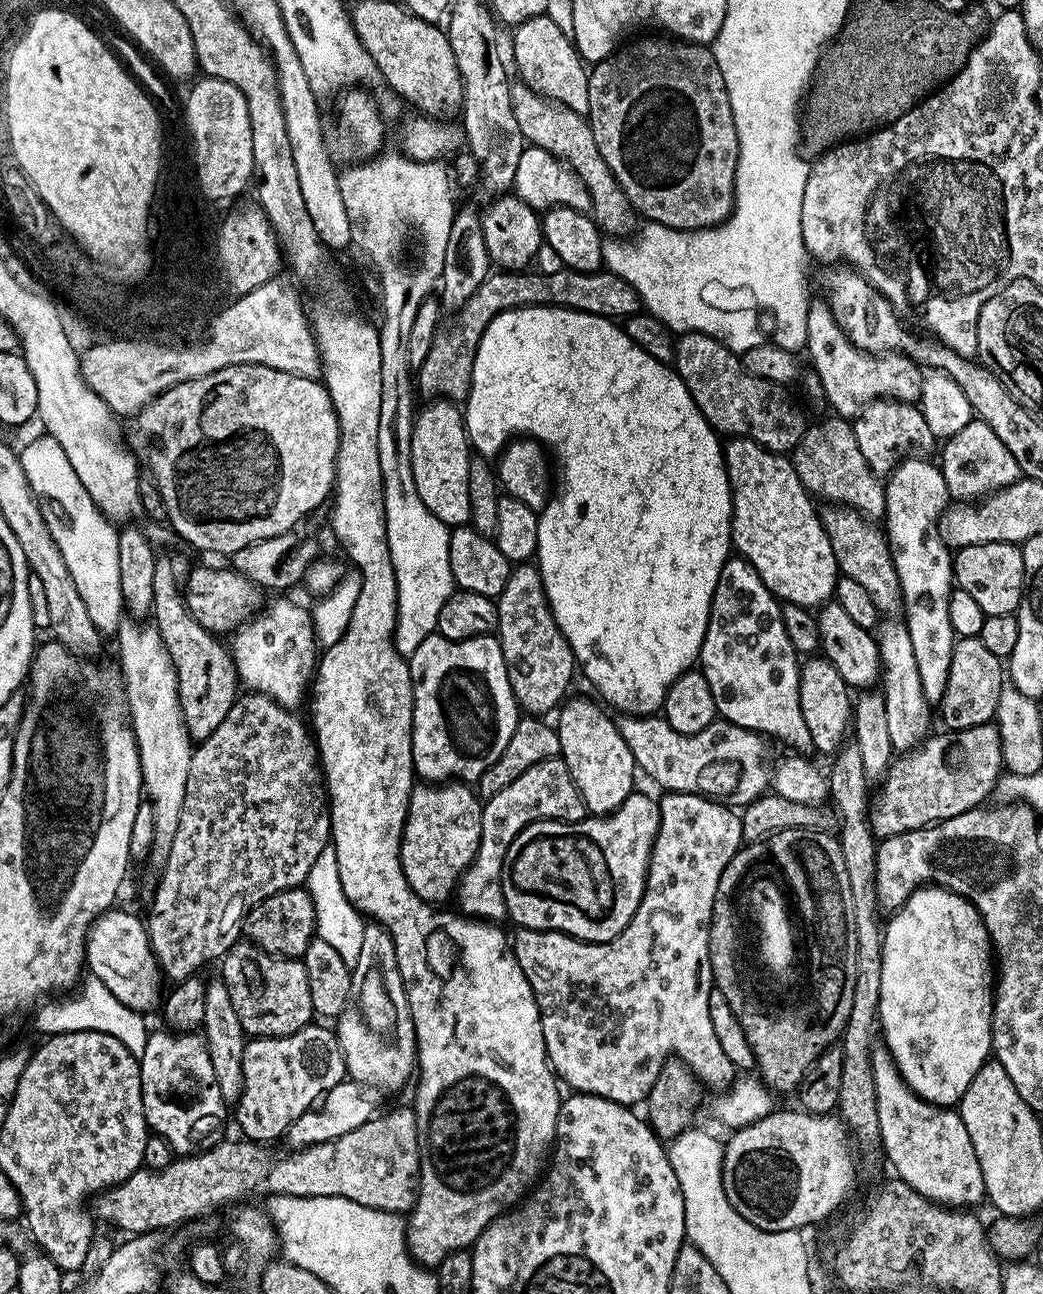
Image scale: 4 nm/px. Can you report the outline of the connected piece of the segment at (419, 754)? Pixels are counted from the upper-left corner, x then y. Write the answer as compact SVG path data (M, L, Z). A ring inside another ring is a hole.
M433 634L414 650L408 660L408 669L412 675L412 766L415 775L430 784L479 780L494 762L498 762L502 750L506 750L506 742L510 742L518 719L518 705L506 674L499 639L491 635L448 640Z

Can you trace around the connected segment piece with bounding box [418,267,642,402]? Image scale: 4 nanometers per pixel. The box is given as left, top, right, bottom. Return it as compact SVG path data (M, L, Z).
M565 267L554 274L542 274L535 270L493 271L484 279L482 286L470 294L468 301L455 309L453 316L456 317L437 331L430 354L426 354L426 362L422 362L418 370L419 391L421 388L426 395L432 396L428 398L440 397L448 402L467 401L474 358L482 342L482 334L486 334L486 326L490 326L498 314L509 312L511 308L569 308L595 316L629 318L639 313L642 305L630 282L607 270L575 272Z

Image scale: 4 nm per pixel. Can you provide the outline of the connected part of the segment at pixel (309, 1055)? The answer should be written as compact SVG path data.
M313 1022L289 1036L257 1036L244 1045L242 1054L242 1090L234 1104L234 1120L243 1135L257 1142L272 1142L287 1133L288 1128L307 1108L312 1107L331 1088L346 1078L343 1051L337 1033Z

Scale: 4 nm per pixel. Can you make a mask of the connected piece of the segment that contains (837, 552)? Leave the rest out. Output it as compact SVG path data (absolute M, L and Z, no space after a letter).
M828 506L825 509L820 512L820 520L830 538L839 575L849 576L854 578L854 582L859 582L885 617L899 617L904 606L904 595L898 582L898 572L894 570L894 558L888 548L887 535L879 527L876 529L869 517L855 512L853 508Z

